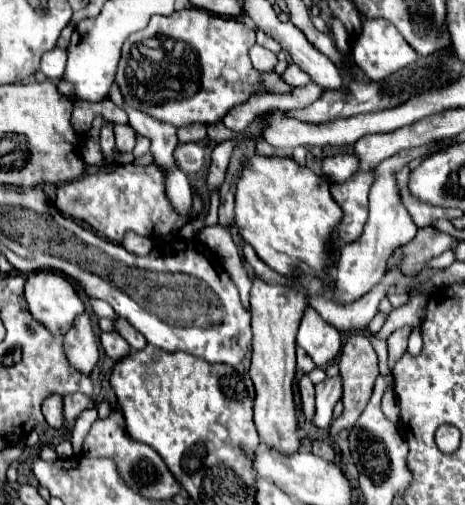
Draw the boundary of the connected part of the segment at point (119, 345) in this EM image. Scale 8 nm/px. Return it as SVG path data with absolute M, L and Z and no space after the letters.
M102 332L102 334L100 334L100 342L102 342L104 352L106 352L114 362L126 358L126 356L132 352L132 348L128 346L128 342L126 342L120 334L114 334L114 332Z

